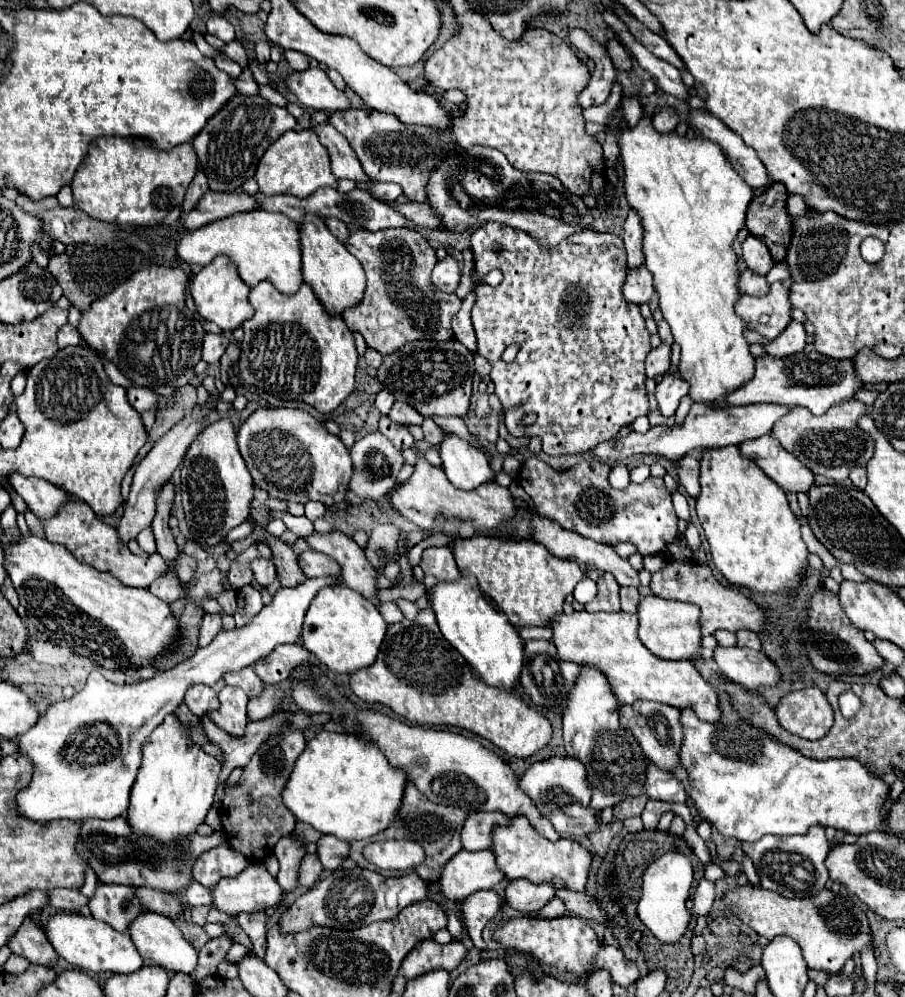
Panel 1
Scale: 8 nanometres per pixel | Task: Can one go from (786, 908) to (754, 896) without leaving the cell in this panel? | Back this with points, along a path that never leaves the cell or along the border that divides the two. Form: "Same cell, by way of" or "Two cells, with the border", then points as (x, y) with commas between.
Same cell, by way of (770, 903)

